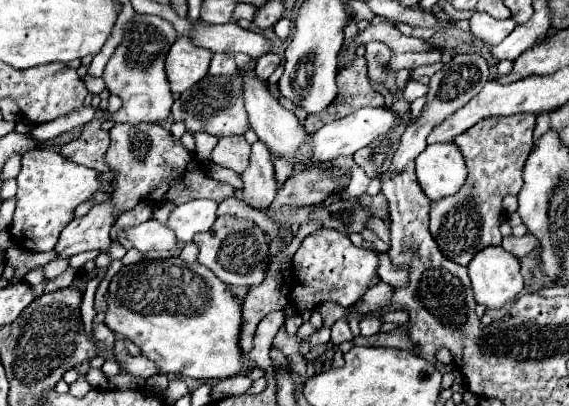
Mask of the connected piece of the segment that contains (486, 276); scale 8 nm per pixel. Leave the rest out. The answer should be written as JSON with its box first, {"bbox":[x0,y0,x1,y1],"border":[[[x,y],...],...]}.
{"bbox":[467,246,523,308],"border":[[[489,246],[477,252],[467,272],[475,302],[487,308],[501,308],[523,290],[519,260],[501,246]]]}

